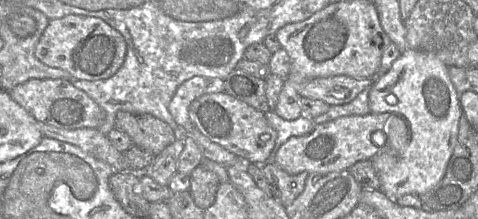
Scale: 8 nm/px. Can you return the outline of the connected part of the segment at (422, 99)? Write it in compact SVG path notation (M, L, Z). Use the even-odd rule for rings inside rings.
M408 48L393 62L388 72L375 78L370 87L371 113L401 115L411 127L411 141L406 149L391 149L388 142L370 159L380 179L380 190L395 202L405 194L425 193L445 174L458 141L462 112L459 94L450 80L448 70L449 67L434 54ZM391 93L397 98L395 105L386 101L386 96Z

